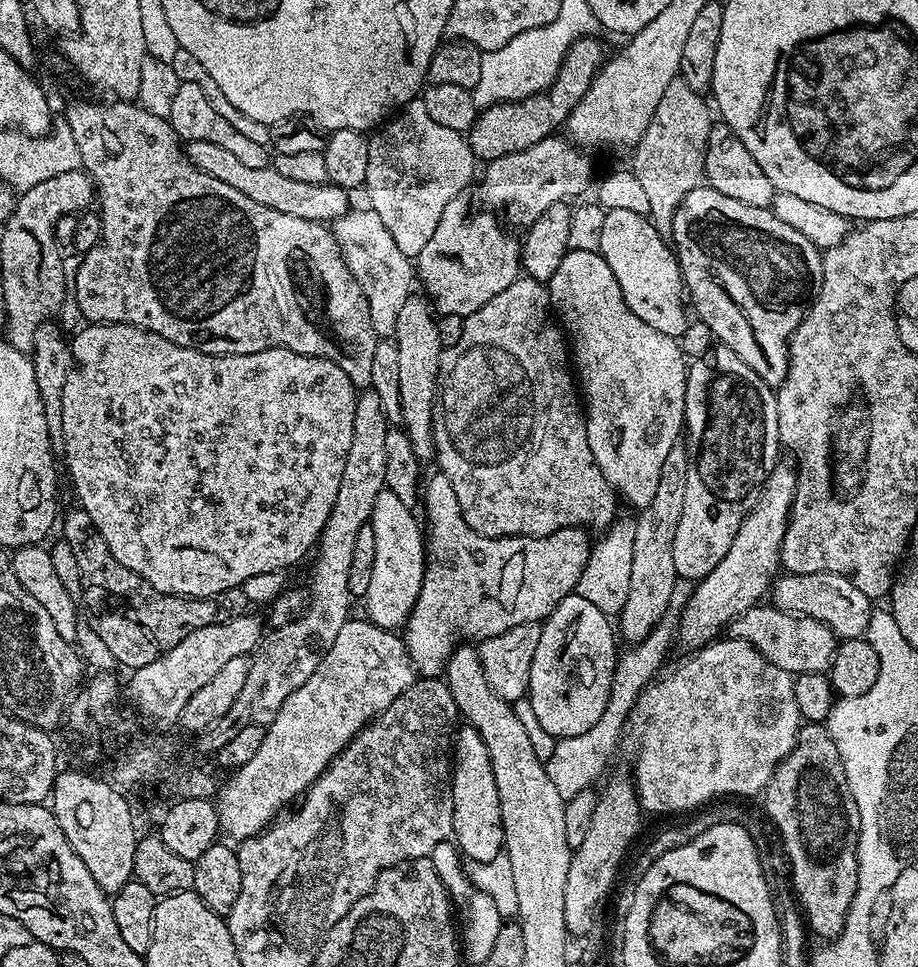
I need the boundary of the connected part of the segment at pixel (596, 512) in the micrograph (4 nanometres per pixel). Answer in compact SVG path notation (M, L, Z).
M521 278L514 281L502 294L494 294L486 306L474 310L474 314L464 317L464 333L454 346L444 349L440 358L440 386L436 401L436 421L432 424L434 442L436 443L435 461L440 462L443 479L454 486L454 494L458 494L458 506L462 506L462 518L474 530L483 536L549 536L563 528L582 528L607 530L612 521L617 519L616 491L606 482L602 470L598 470L598 462L594 462L594 454L590 450L588 422L581 397L578 395L578 384L570 367L570 345L562 331L561 325L554 319L552 299L548 296L547 287L541 281Z

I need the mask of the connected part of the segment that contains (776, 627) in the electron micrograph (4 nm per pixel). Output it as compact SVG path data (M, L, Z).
M757 606L746 610L730 626L733 637L750 646L754 646L774 666L782 670L799 674L801 672L827 673L836 657L838 637L822 622L809 616L798 616L791 612L783 612L778 607Z

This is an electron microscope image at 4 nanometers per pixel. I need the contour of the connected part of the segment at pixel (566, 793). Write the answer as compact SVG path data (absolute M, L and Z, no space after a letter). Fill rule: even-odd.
M670 610L646 639L633 643L629 652L619 653L610 686L610 698L606 702L602 718L598 718L598 722L594 722L594 726L590 726L586 734L561 736L557 739L554 754L544 764L544 769L546 774L550 774L550 782L554 782L554 787L558 794L562 794L564 801L574 798L587 788L592 788L596 784L595 780L607 770L608 763L620 744L620 735L629 727L632 707L636 705L645 688L657 679L658 673L665 667L663 664L668 656L668 647L671 646L672 640L674 644L677 636L678 616L675 611Z

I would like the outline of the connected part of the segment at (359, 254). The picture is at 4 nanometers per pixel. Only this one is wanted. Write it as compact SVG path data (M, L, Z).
M363 207L358 209L357 212L356 209L349 210L342 218L334 221L330 229L334 238L340 243L340 252L344 255L344 261L350 270L350 274L354 274L358 286L362 286L362 294L366 294L366 302L370 306L370 322L374 322L377 337L388 338L395 333L398 310L402 310L402 302L406 302L410 295L408 275L413 275L414 264L410 257L402 254L402 250L398 250L398 245L394 243L390 230L386 230L382 218L378 218L378 214L374 214L371 207Z

